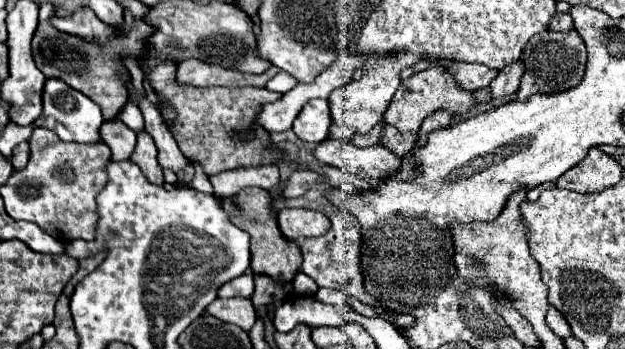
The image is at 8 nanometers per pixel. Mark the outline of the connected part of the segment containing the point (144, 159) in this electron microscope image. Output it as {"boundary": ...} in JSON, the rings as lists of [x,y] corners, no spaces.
{"boundary":[[[144,131],[138,133],[138,143],[136,143],[136,149],[130,157],[130,161],[134,161],[142,173],[148,177],[150,183],[156,183],[156,185],[164,185],[164,177],[162,177],[162,167],[156,159],[158,151],[156,151],[156,145],[152,141],[152,137]]]}

